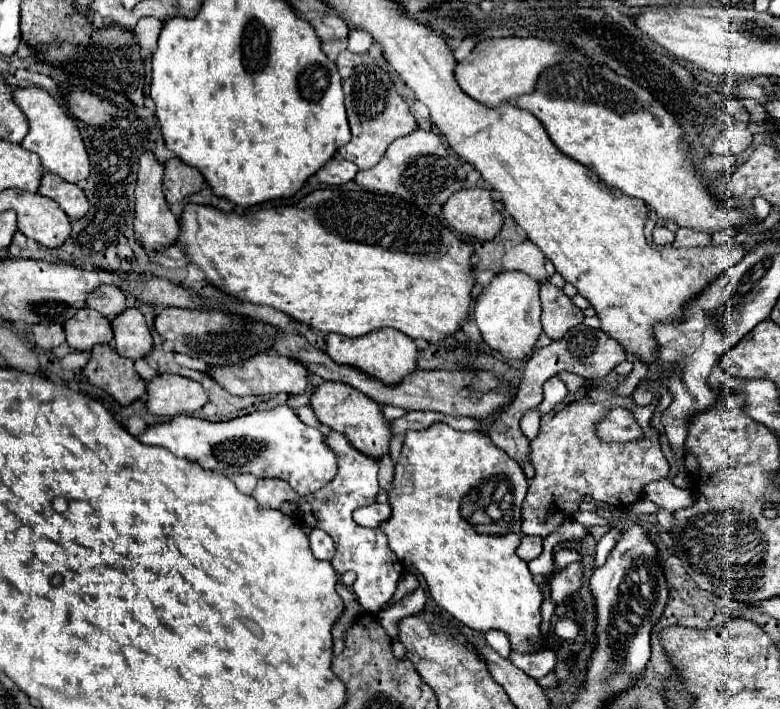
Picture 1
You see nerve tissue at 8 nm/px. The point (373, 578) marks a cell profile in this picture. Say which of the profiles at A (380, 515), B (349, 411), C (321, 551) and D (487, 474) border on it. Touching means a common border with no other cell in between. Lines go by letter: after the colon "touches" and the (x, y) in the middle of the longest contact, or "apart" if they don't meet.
A: touches (361, 524)
B: touches (352, 445)
C: touches (329, 535)
D: touches (390, 547)

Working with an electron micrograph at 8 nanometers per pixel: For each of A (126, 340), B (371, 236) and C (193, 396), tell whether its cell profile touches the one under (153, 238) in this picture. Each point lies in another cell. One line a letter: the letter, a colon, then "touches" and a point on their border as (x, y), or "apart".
A: apart
B: touches (179, 231)
C: apart

